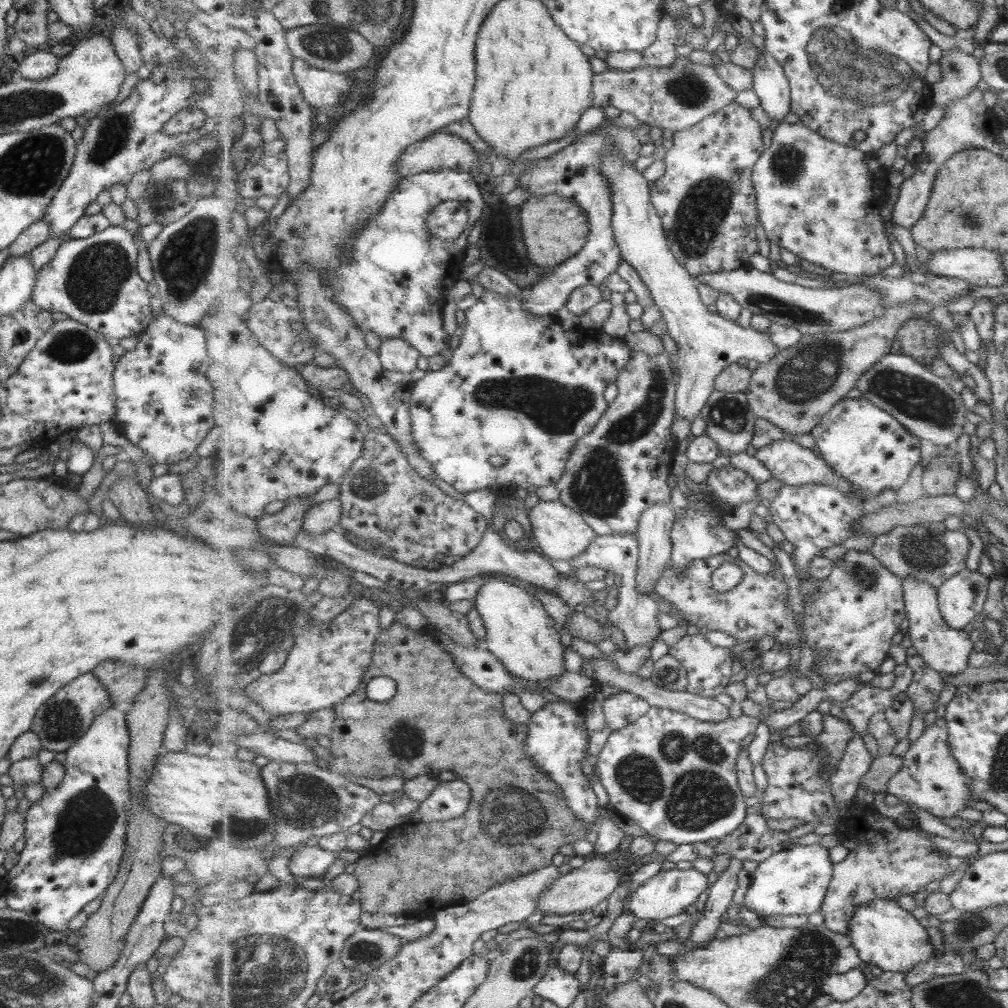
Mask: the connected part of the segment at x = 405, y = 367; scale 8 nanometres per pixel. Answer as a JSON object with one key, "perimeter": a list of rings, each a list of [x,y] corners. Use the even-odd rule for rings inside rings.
{"perimeter":[[[402,338],[382,339],[378,353],[386,369],[404,373],[417,370],[417,360],[422,355],[417,348]]]}

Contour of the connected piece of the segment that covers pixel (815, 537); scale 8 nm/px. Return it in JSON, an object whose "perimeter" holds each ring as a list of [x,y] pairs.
{"perimeter":[[[784,484],[780,490],[779,496],[775,500],[768,502],[769,514],[779,529],[785,534],[786,540],[794,545],[794,551],[791,553],[791,560],[795,568],[809,568],[811,560],[815,556],[821,555],[825,548],[839,546],[843,540],[851,538],[853,527],[856,520],[864,515],[863,505],[856,501],[853,495],[848,495],[833,485],[824,484],[802,484],[799,486]]]}

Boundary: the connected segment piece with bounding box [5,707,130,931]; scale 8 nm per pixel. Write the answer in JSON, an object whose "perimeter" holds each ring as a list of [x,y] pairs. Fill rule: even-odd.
{"perimeter":[[[110,707],[105,712],[99,713],[91,721],[91,725],[87,732],[70,748],[65,751],[65,760],[62,766],[64,767],[64,776],[59,784],[55,785],[53,792],[47,792],[43,794],[43,797],[37,802],[33,803],[27,812],[24,813],[24,833],[23,840],[24,845],[22,850],[18,853],[19,860],[17,864],[7,872],[7,888],[5,893],[6,906],[13,910],[20,910],[32,916],[36,922],[40,922],[45,928],[52,931],[65,930],[67,928],[67,922],[78,912],[81,912],[81,908],[95,900],[97,896],[103,894],[104,890],[111,885],[113,879],[115,879],[118,872],[119,864],[121,863],[122,854],[126,845],[126,828],[125,828],[125,802],[130,799],[130,786],[128,785],[128,745],[129,745],[129,731],[127,731],[127,722],[124,721],[124,713]]]}

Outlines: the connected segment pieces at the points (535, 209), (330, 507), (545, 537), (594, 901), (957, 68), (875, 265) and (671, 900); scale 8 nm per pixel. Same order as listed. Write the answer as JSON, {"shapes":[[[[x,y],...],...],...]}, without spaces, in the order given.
{"shapes":[[[[558,194],[531,196],[522,204],[521,222],[528,259],[539,267],[555,268],[576,256],[590,238],[590,219],[570,198]]],[[[337,499],[325,500],[317,503],[309,510],[306,510],[304,518],[304,525],[302,528],[304,532],[309,535],[323,535],[328,530],[337,529],[342,519],[342,500]]],[[[553,495],[545,498],[544,501],[539,501],[527,511],[527,516],[532,525],[536,544],[553,560],[569,561],[581,556],[598,536],[598,533],[591,529],[590,524],[587,524],[582,513],[563,504],[563,501]]],[[[603,858],[589,859],[580,868],[573,868],[563,874],[551,888],[548,888],[538,900],[538,910],[545,915],[567,916],[567,914],[582,913],[595,908],[599,902],[607,900],[624,881],[607,860]]],[[[959,48],[943,52],[938,63],[943,78],[931,84],[934,92],[934,104],[946,110],[959,99],[965,99],[982,78],[981,60],[961,52]]],[[[781,122],[774,130],[770,146],[764,150],[760,159],[753,168],[754,187],[758,193],[758,210],[760,213],[759,219],[764,227],[766,238],[775,243],[778,247],[782,247],[793,253],[799,259],[804,259],[812,264],[817,264],[822,268],[833,273],[842,273],[846,276],[867,276],[879,275],[885,268],[895,266],[895,256],[891,252],[891,242],[885,234],[886,219],[881,216],[881,210],[885,207],[888,199],[888,192],[885,192],[885,168],[877,162],[874,153],[868,153],[853,148],[852,146],[829,140],[827,137],[821,136],[819,132],[809,128],[805,123],[787,123]]],[[[674,866],[661,868],[659,874],[651,880],[640,884],[635,894],[629,898],[629,908],[636,917],[652,920],[663,920],[669,916],[683,914],[691,904],[698,903],[699,896],[707,890],[709,878],[695,868],[681,870]]]]}

